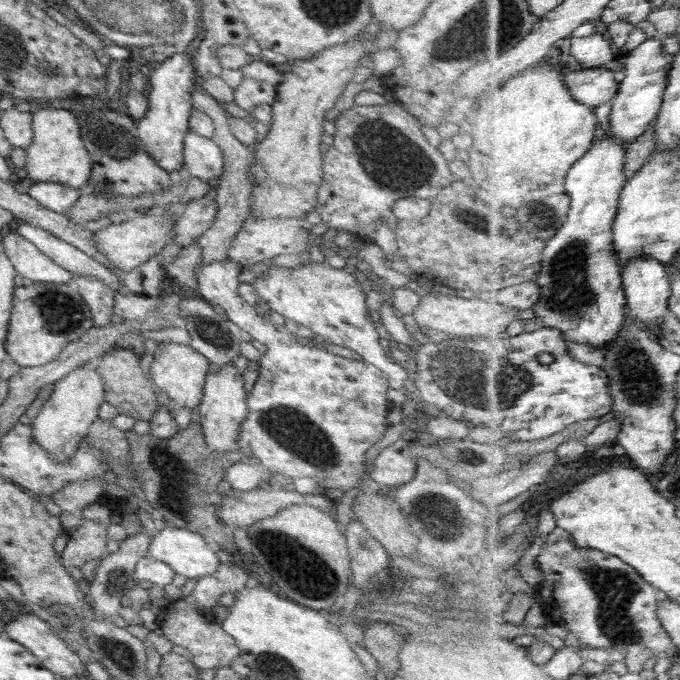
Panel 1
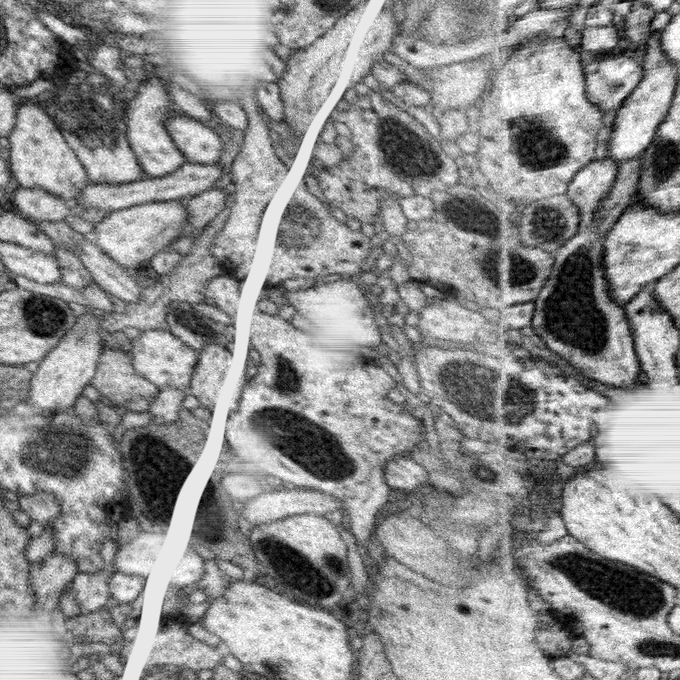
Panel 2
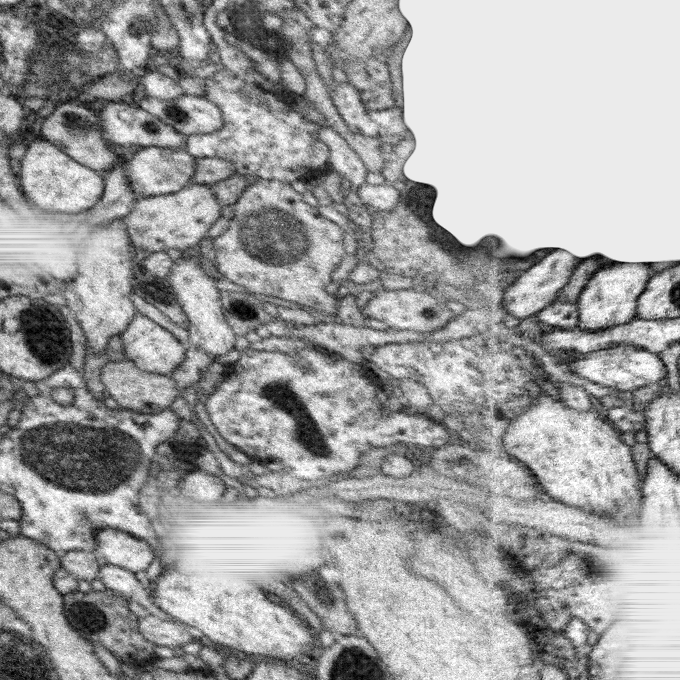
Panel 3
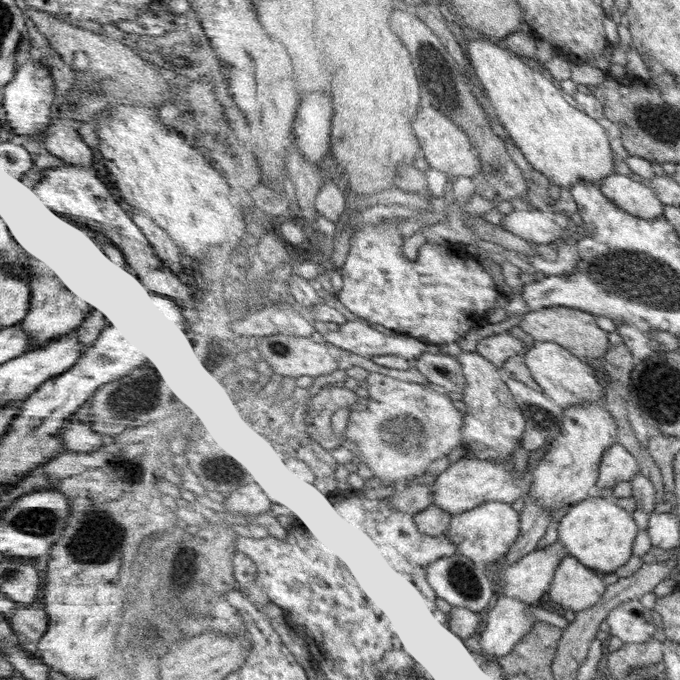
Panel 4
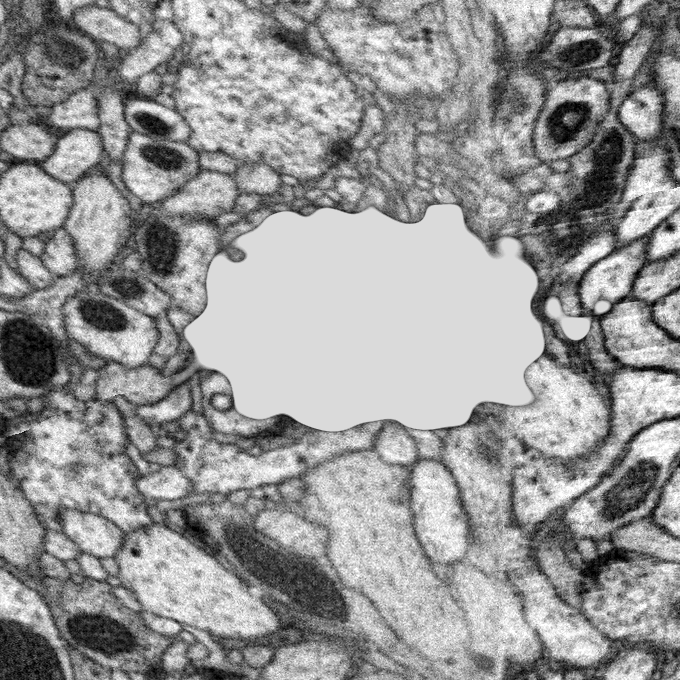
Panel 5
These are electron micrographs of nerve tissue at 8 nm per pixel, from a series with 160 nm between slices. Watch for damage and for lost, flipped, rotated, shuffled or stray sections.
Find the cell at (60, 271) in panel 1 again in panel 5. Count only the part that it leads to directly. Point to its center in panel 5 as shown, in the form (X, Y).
(59, 257)

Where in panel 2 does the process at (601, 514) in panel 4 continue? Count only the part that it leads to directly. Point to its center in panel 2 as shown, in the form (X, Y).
(39, 157)

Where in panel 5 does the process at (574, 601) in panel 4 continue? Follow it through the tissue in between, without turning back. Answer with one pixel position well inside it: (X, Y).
(30, 142)

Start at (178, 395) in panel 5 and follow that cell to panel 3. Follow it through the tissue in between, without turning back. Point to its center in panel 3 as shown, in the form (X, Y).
(76, 469)

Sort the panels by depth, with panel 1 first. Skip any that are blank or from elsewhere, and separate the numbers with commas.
1, 2, 3, 4, 5

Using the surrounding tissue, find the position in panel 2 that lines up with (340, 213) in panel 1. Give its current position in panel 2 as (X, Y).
(356, 214)

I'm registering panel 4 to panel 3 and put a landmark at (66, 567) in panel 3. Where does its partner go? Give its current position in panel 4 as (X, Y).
(672, 183)

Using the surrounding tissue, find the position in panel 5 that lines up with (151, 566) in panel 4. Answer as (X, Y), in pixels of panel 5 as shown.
(463, 89)

